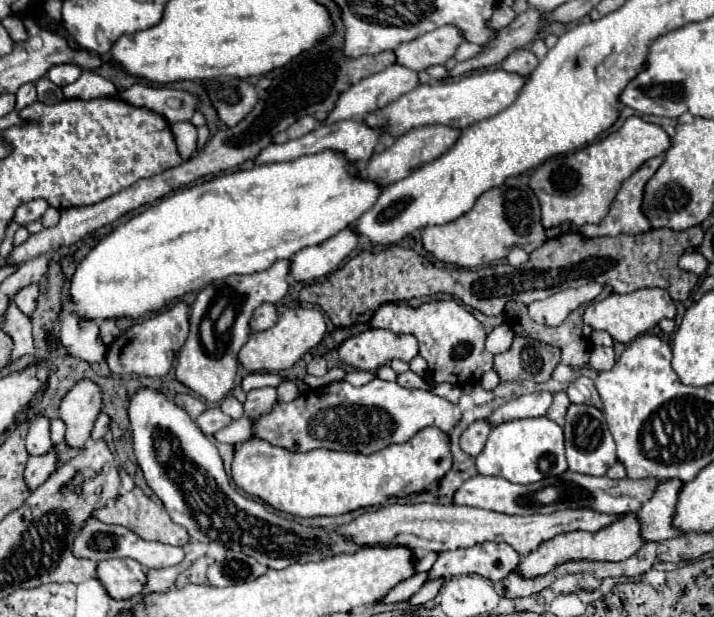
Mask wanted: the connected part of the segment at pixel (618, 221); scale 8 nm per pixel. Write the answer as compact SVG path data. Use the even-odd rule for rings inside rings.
M660 155L646 161L632 177L628 177L622 183L622 189L618 191L606 219L598 225L584 225L580 233L586 237L602 237L602 235L620 235L620 233L636 235L650 231L652 225L642 211L642 197L648 179L656 173L660 165L662 165Z

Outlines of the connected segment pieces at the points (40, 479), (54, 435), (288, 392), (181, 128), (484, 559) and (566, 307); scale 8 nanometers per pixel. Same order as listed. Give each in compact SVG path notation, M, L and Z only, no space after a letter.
M54 451L46 453L46 457L28 457L26 469L24 469L26 487L30 491L34 491L40 485L44 485L48 481L48 477L52 475L54 467L56 467L56 453Z
M58 417L52 419L52 425L50 425L50 439L52 439L54 443L62 443L62 441L64 441L64 425L62 425L62 421L60 421Z
M294 381L280 383L276 387L276 391L278 391L278 401L292 401L292 399L296 399L300 395L300 391L298 391L298 387L296 387Z
M180 121L170 125L176 145L178 145L178 153L182 159L190 159L196 151L196 127L190 121Z
M480 543L480 545L474 545L474 547L468 547L468 549L456 549L456 551L446 551L446 553L440 553L436 563L432 565L430 573L428 573L428 581L434 581L434 579L450 579L454 575L464 575L464 573L476 573L476 575L482 575L490 581L500 581L502 577L506 577L510 571L516 569L520 561L520 555L506 543Z
M588 283L578 289L566 289L560 293L554 293L542 301L534 301L530 309L530 317L536 323L544 325L560 325L574 309L578 309L582 303L590 303L600 295L602 287L598 283Z

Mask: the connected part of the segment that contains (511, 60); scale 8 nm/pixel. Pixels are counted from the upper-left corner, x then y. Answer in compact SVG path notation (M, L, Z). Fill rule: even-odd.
M516 49L502 61L502 69L520 73L520 75L530 75L536 69L536 65L538 65L538 59L530 49Z

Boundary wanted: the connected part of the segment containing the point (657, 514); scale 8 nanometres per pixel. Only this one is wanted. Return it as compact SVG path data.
M678 479L660 481L654 495L640 507L636 519L640 523L640 537L644 541L664 541L678 535L678 531L672 529L670 521L680 487L682 481Z

